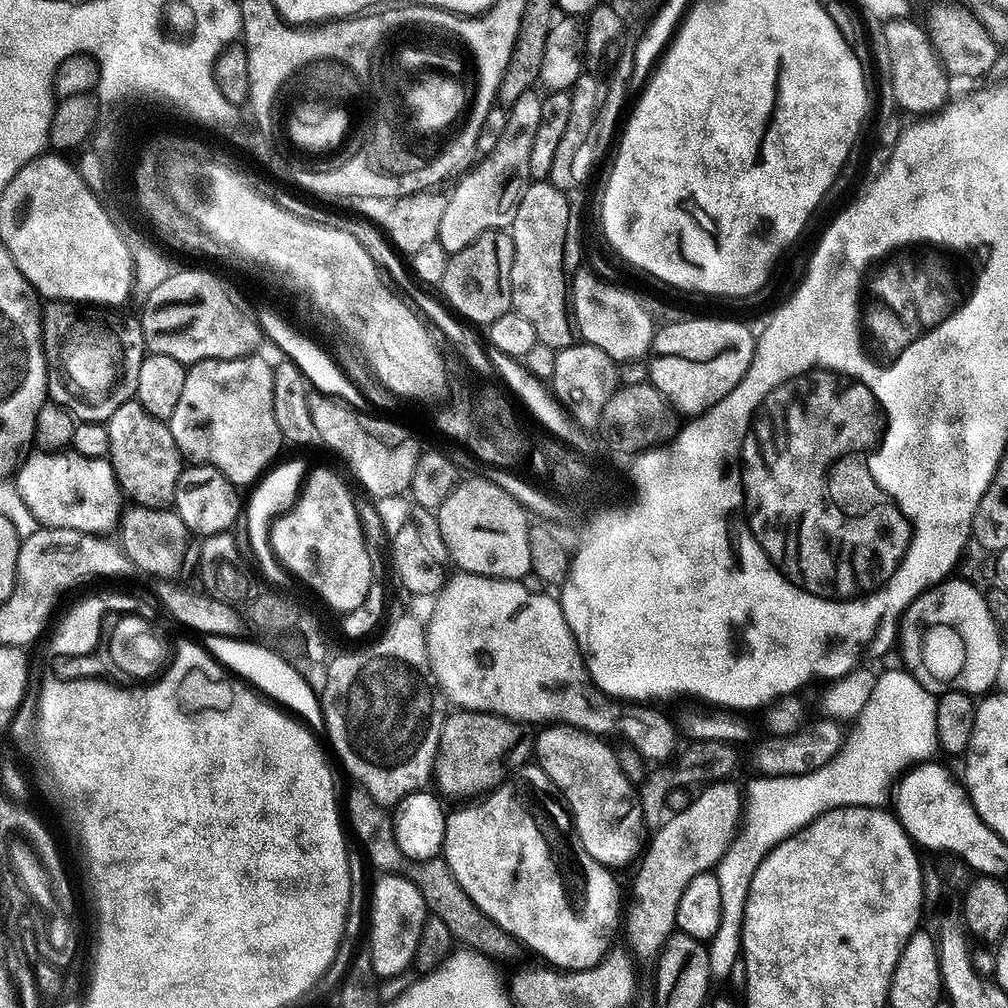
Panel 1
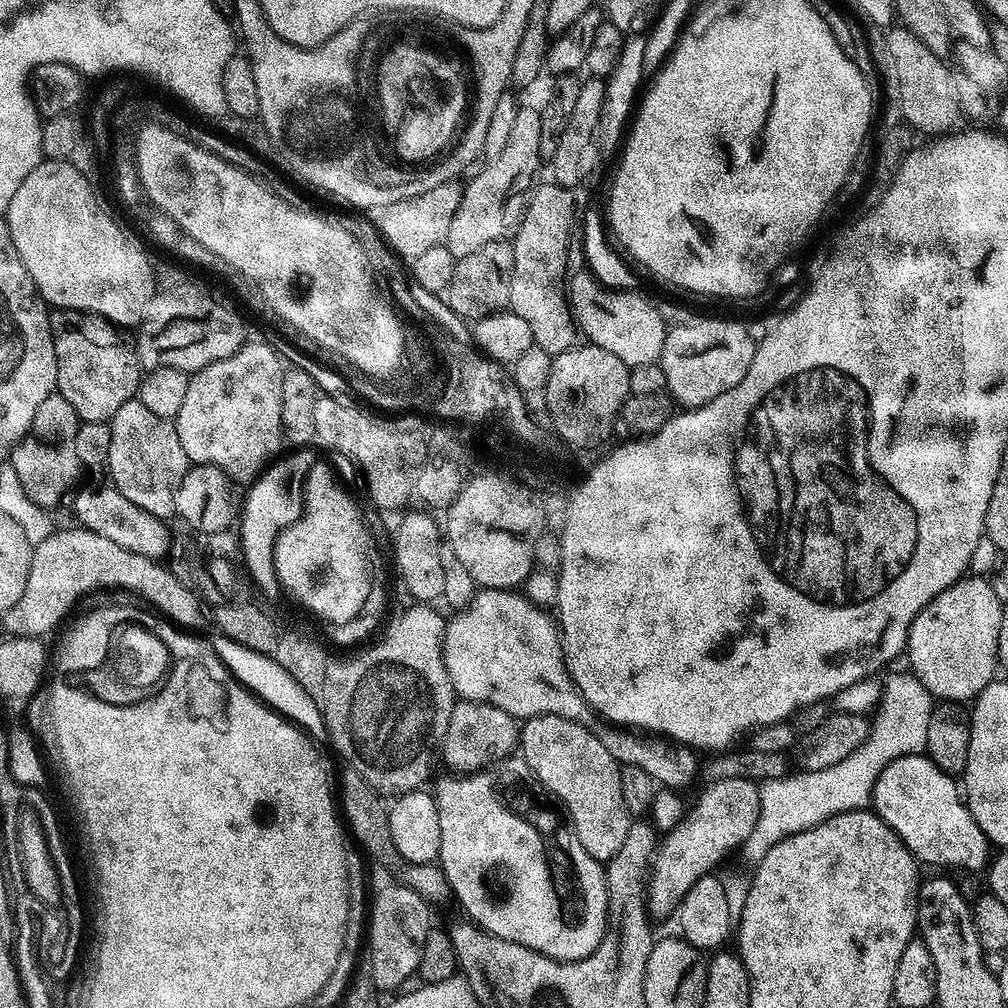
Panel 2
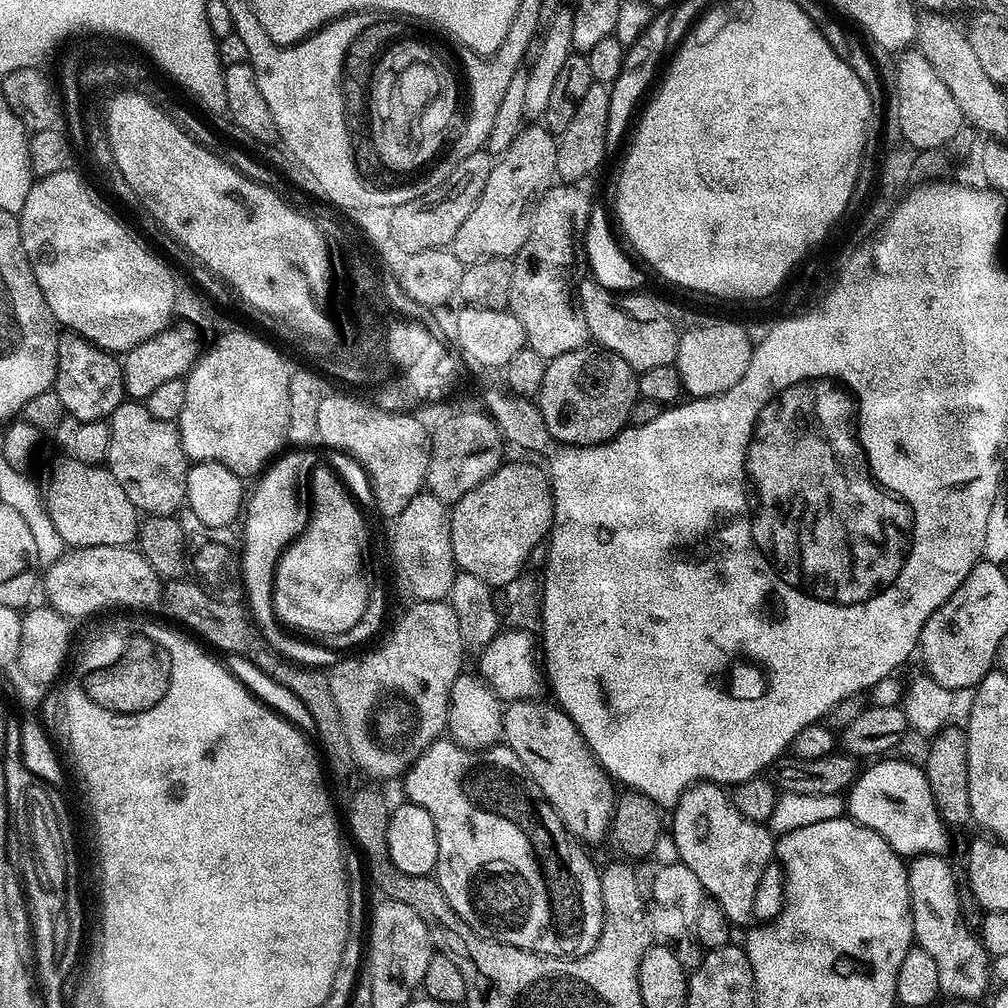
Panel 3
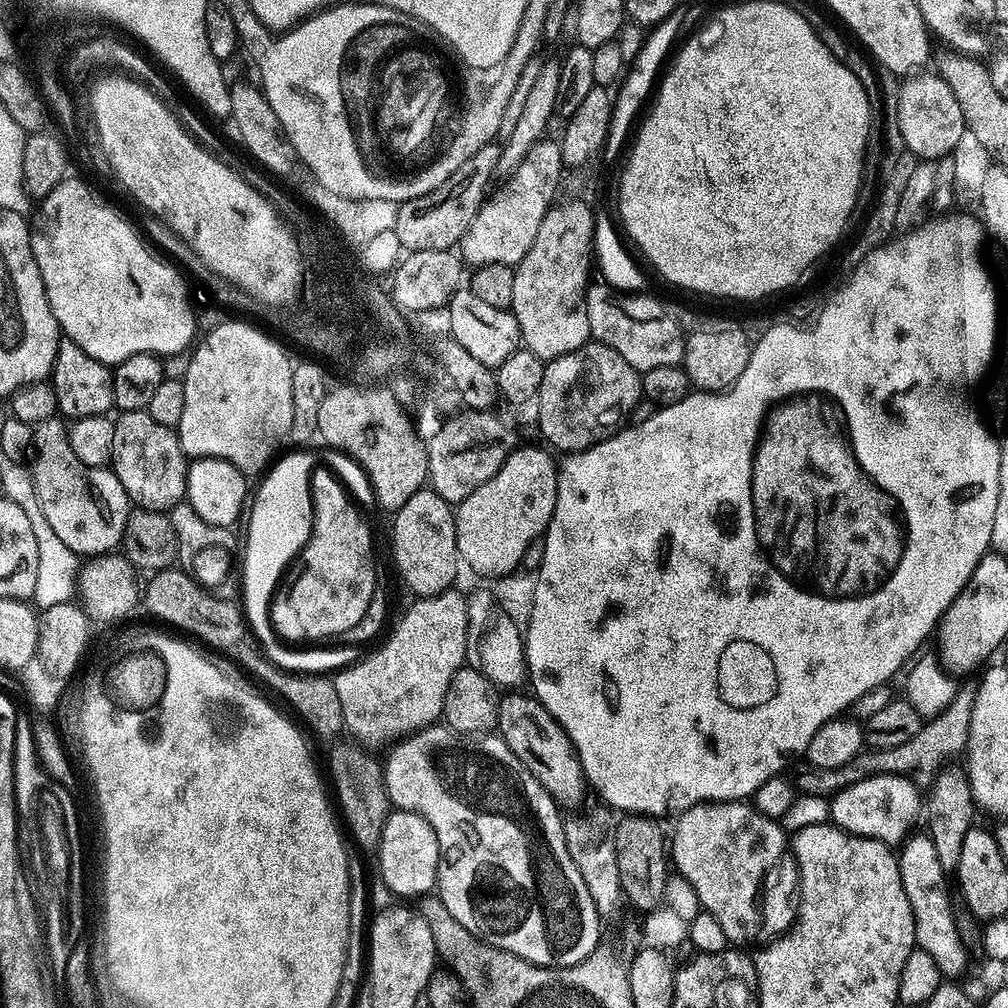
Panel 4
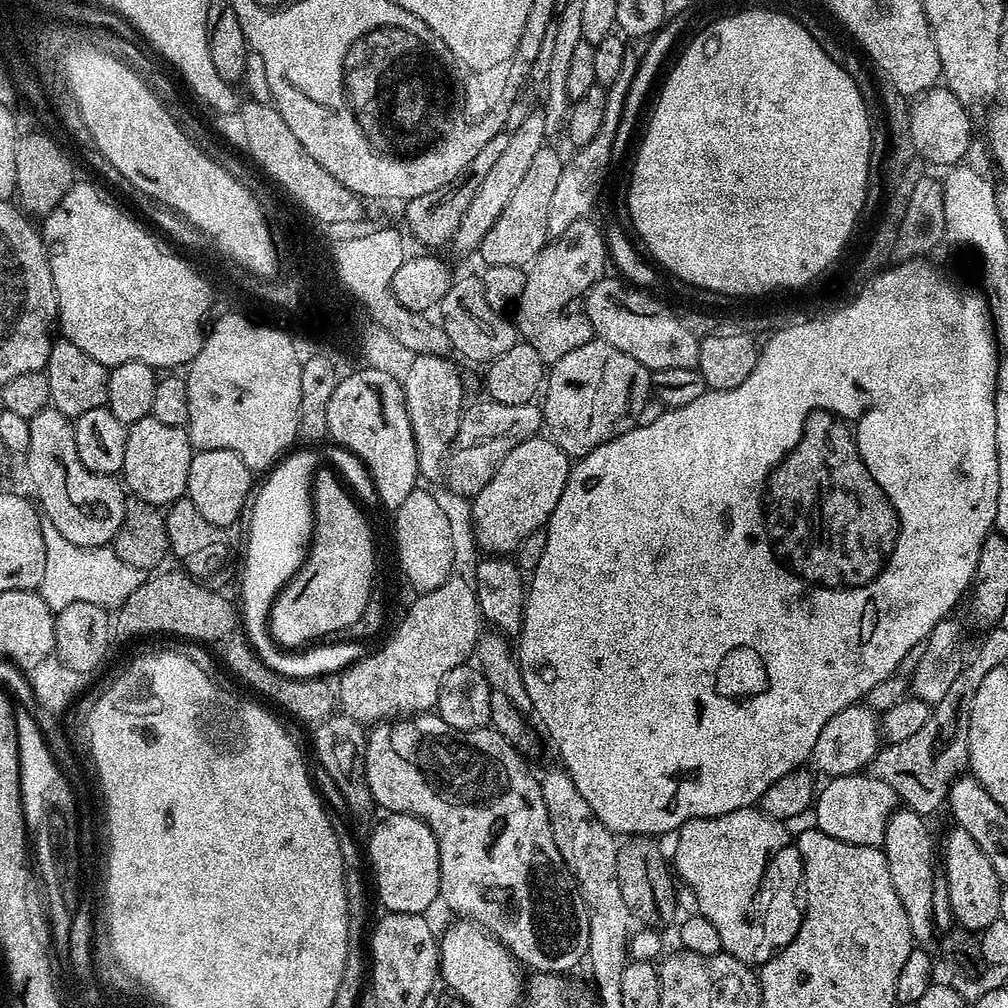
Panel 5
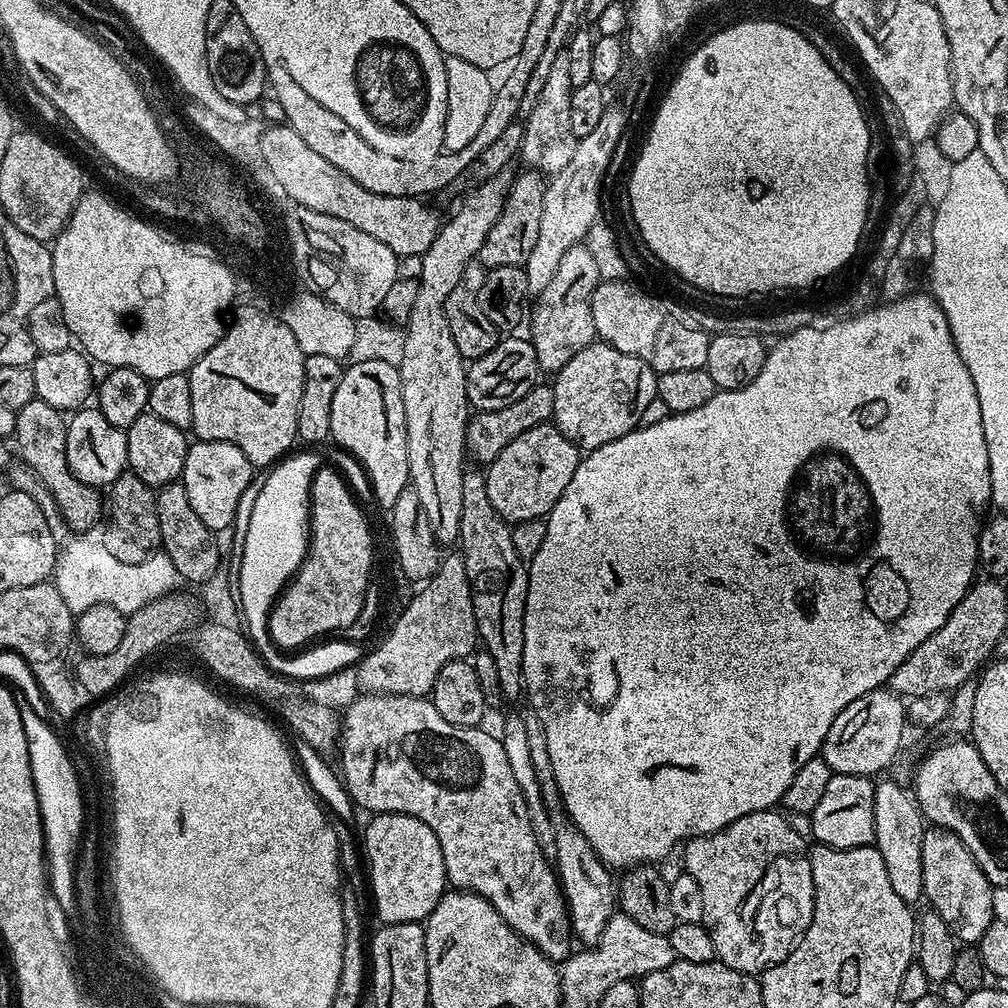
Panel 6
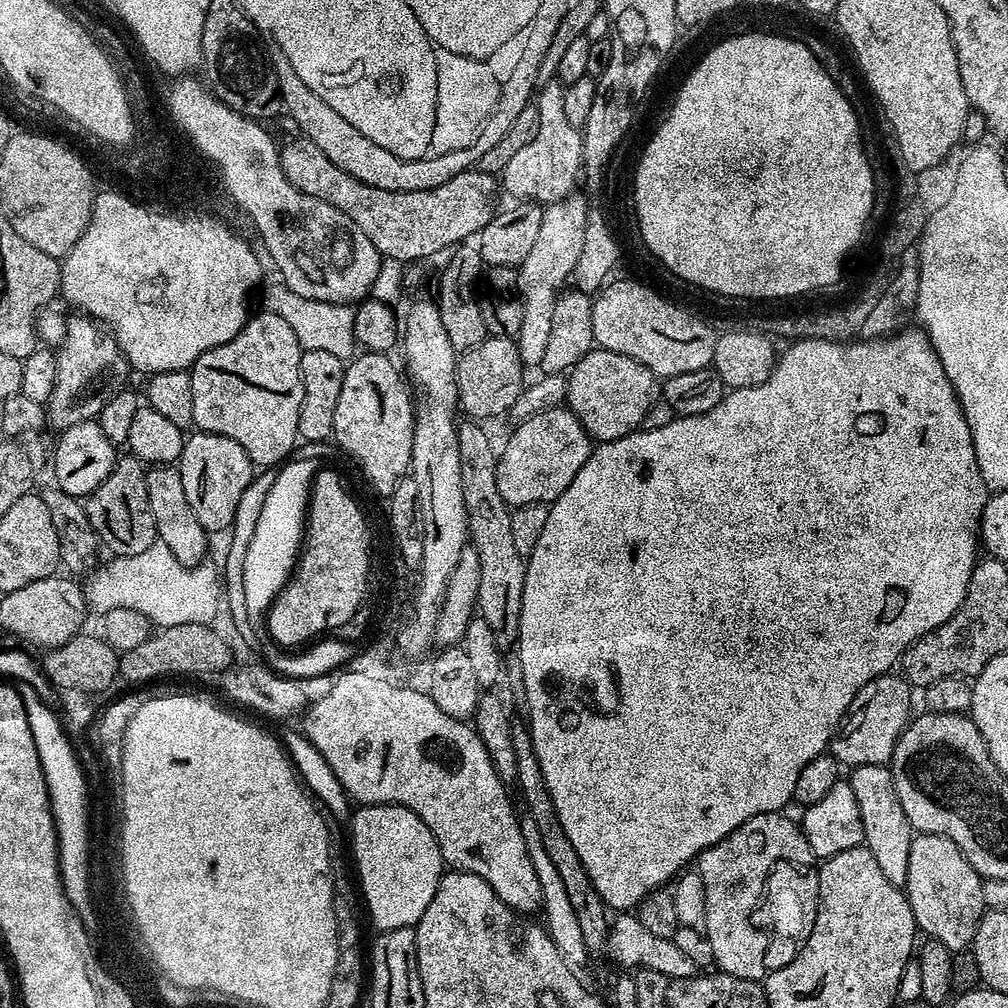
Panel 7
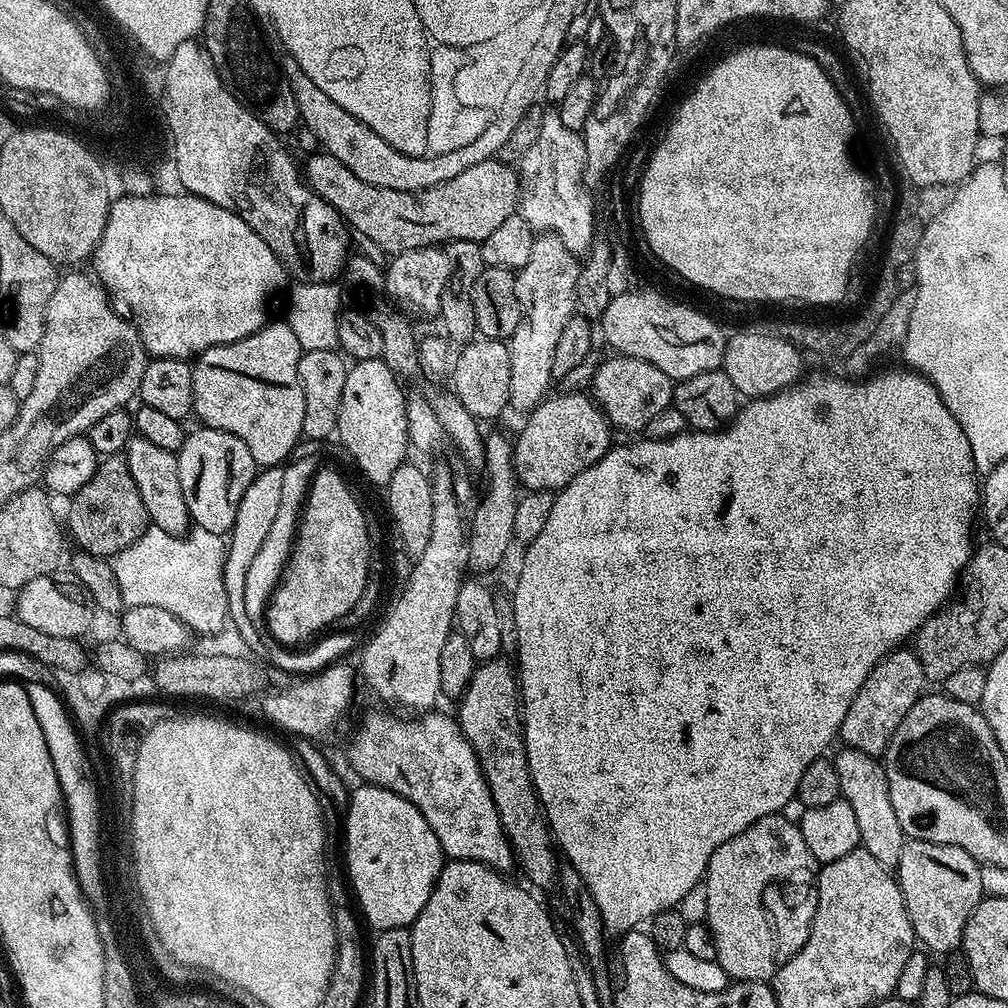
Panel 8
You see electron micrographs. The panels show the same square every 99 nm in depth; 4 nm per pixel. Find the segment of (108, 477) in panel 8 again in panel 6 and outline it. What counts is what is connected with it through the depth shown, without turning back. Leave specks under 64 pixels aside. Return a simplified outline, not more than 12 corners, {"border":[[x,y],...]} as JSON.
{"border":[[130,470],[111,485],[102,543],[118,562],[160,548],[156,492]]}

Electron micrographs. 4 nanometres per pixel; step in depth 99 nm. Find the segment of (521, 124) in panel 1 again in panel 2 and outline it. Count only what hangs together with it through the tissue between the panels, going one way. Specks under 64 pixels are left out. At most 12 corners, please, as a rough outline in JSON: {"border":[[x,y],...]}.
{"border":[[520,106],[502,154],[464,187],[446,241],[459,258],[515,237],[542,163]]}

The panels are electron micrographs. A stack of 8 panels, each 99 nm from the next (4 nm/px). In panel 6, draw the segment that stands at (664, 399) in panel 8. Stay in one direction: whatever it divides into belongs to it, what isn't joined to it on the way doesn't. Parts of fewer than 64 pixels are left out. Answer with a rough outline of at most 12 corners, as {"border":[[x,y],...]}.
{"border":[[593,342],[551,381],[551,423],[585,453],[641,427],[657,375]]}

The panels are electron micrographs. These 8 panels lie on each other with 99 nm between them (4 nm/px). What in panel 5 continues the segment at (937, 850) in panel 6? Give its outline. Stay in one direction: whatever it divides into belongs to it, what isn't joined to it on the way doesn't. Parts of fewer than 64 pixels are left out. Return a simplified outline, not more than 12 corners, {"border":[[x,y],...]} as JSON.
{"border":[[953,827],[942,876],[953,918],[979,934],[1000,919],[990,858]]}

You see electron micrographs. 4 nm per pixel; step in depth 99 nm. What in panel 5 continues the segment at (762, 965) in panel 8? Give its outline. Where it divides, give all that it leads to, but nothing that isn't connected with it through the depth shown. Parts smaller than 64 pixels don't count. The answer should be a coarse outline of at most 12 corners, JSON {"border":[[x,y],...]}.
{"border":[[753,806],[694,818],[674,872],[723,951],[752,962],[748,921],[787,823]]}

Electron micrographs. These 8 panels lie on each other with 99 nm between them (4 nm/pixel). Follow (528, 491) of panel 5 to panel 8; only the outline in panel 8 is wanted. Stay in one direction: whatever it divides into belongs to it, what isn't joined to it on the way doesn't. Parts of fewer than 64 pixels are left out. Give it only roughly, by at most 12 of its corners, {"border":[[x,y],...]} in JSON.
{"border":[[549,395],[514,436],[516,479],[559,492],[614,444],[591,395]]}

